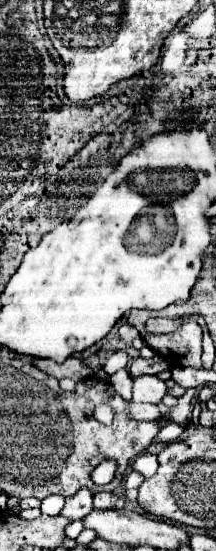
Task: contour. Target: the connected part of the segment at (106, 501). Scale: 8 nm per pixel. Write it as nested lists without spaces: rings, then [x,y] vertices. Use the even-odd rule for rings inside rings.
[[[98,492],[98,494],[94,494],[94,508],[98,508],[98,510],[124,508],[124,498],[120,498],[112,492]]]

